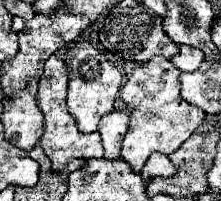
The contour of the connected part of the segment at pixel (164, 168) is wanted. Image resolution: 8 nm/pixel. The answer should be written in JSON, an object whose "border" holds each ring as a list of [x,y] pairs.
{"border":[[[151,153],[151,157],[147,159],[147,163],[145,163],[143,171],[141,171],[141,175],[143,175],[145,179],[157,177],[157,175],[169,177],[169,175],[173,175],[173,173],[175,173],[175,165],[173,165],[173,163],[167,159],[167,155],[163,155],[163,153]]]}

